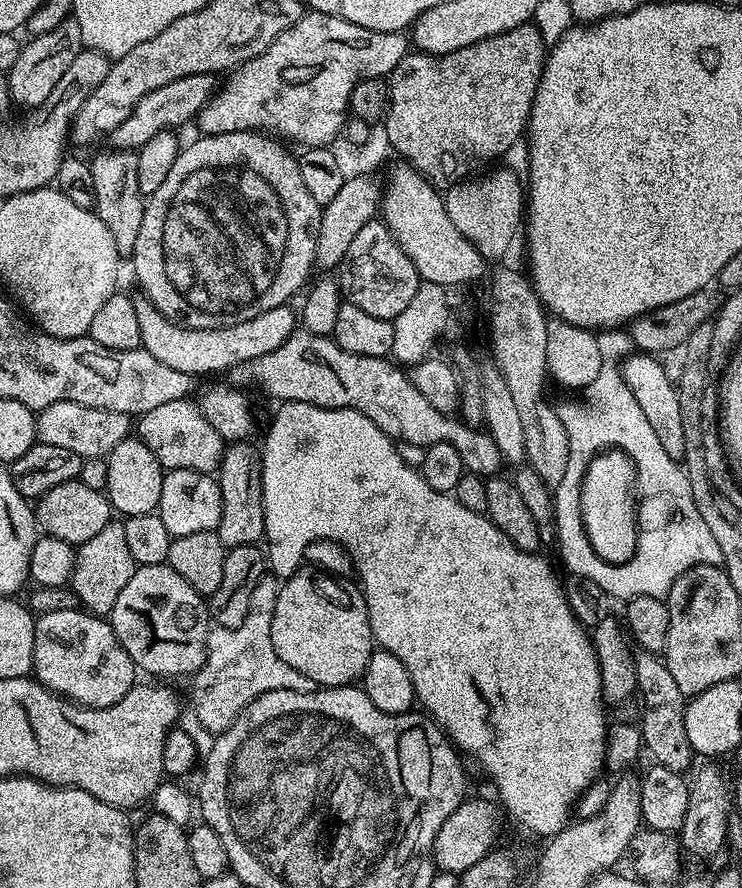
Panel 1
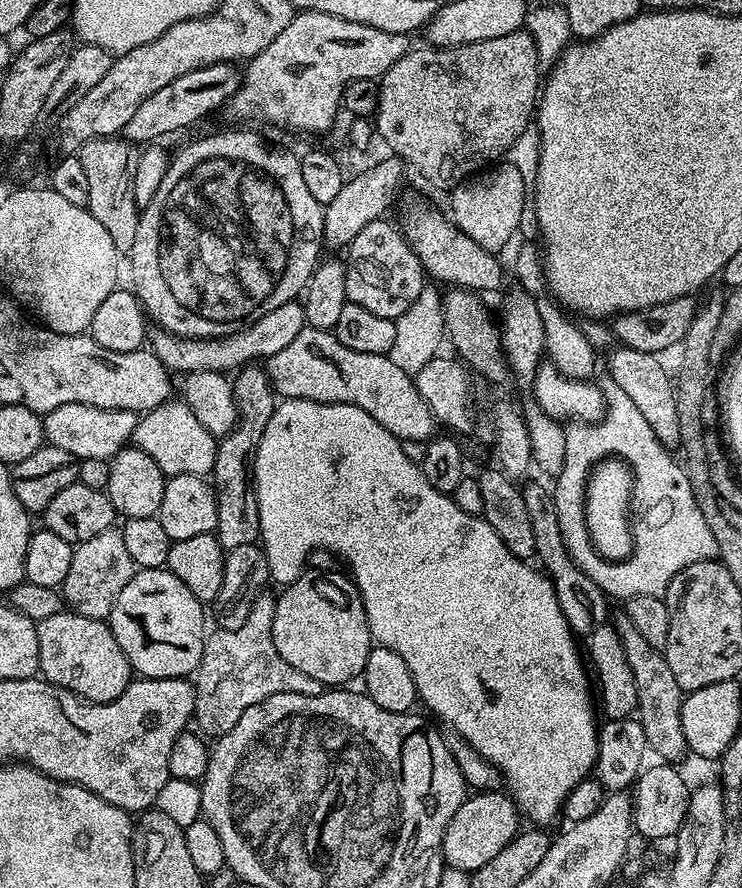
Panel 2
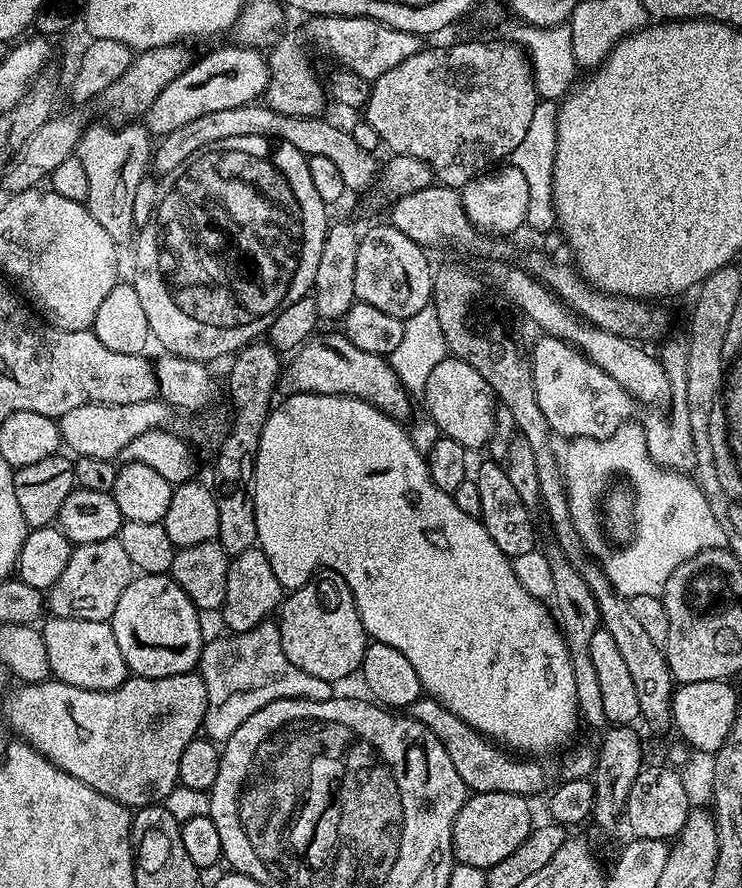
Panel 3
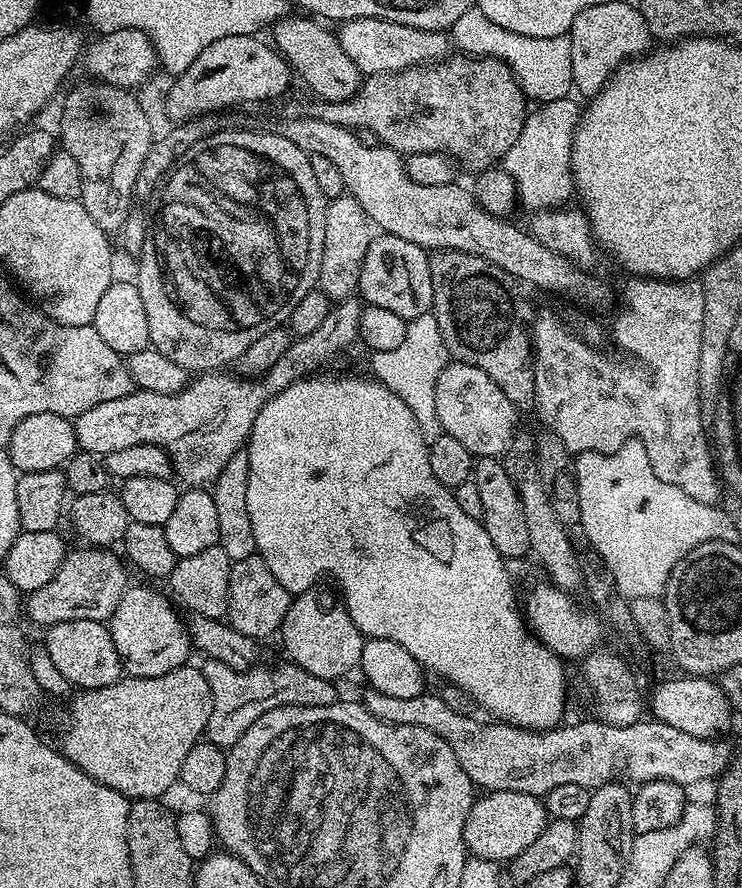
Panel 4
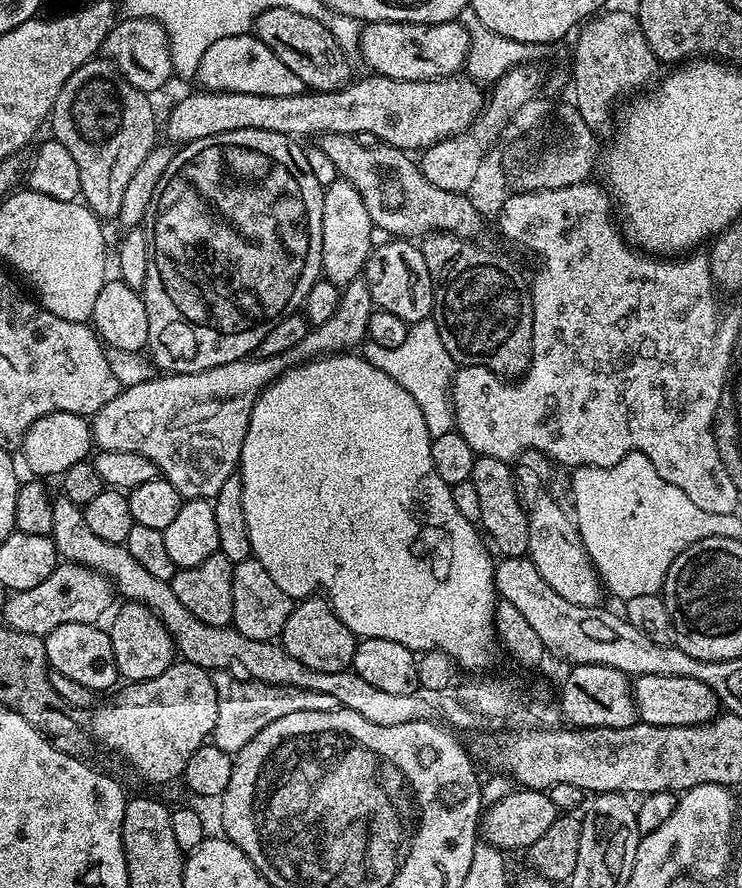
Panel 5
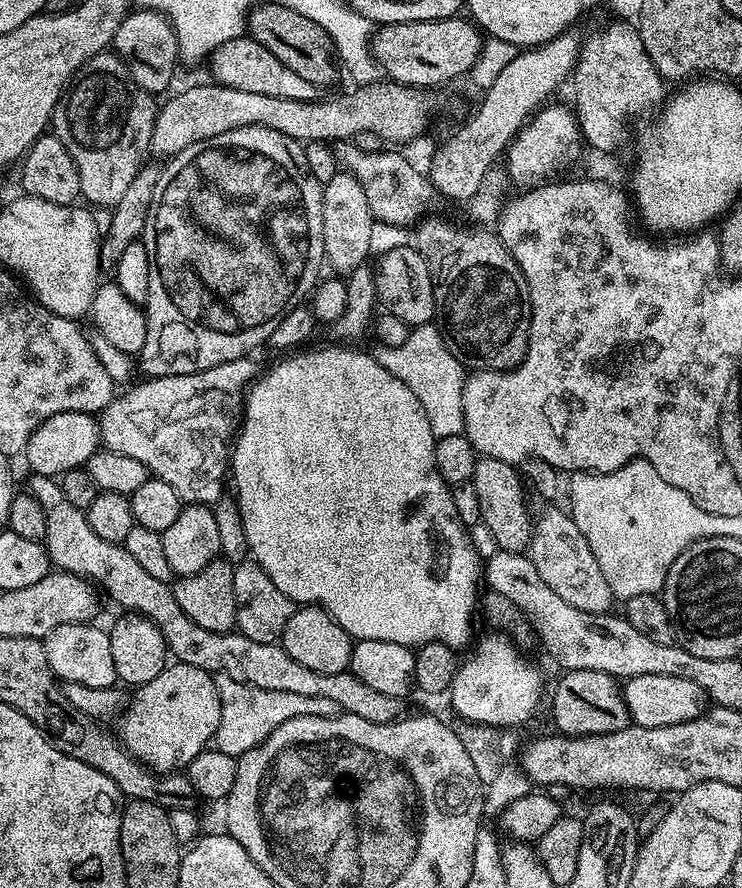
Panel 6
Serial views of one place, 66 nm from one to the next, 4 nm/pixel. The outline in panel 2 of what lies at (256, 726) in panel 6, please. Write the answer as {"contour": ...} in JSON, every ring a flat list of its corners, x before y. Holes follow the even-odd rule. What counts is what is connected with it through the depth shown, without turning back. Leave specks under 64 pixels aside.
{"contour":[[261,594,250,610,250,618,246,618,238,630,225,628,213,631,204,641,204,653,200,665,194,673,196,689,196,711,194,724,205,737,219,738,228,733,258,702,270,698,274,694,306,694,317,696,326,691,325,685,314,678,302,674,302,670,294,670,282,654,274,646,274,610,276,596]]}

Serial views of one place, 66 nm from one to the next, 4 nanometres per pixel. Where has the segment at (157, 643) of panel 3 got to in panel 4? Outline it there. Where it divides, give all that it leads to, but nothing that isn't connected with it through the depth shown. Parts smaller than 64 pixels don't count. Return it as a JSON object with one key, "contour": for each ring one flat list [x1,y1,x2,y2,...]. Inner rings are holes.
{"contour":[[129,587,110,617,114,646,120,655,123,671,129,676,154,678,189,663,188,652,193,651,192,639,188,637,177,605,165,596,152,588]]}

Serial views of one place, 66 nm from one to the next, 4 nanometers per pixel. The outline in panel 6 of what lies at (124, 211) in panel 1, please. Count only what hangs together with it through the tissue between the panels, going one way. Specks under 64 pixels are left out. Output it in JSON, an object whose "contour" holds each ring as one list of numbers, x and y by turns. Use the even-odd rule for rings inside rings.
{"contour":[[105,50,90,58,73,75,70,87,52,111,50,128,62,142,62,146,66,146,70,158,74,158,80,195,85,201,89,200,89,205,101,204,104,210,111,209,130,187,130,182,134,182,145,163,144,155,147,157,150,152,150,134,154,130,158,111,157,101,152,100,155,100,153,93,147,92,142,86,138,86,138,82,134,82,124,61,112,50]]}

